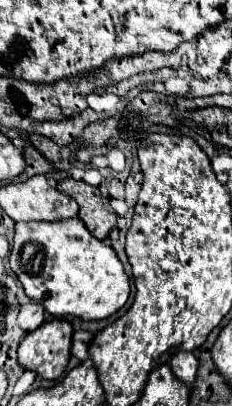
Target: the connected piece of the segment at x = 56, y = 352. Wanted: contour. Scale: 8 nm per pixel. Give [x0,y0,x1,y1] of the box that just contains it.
[17,319,73,379]

